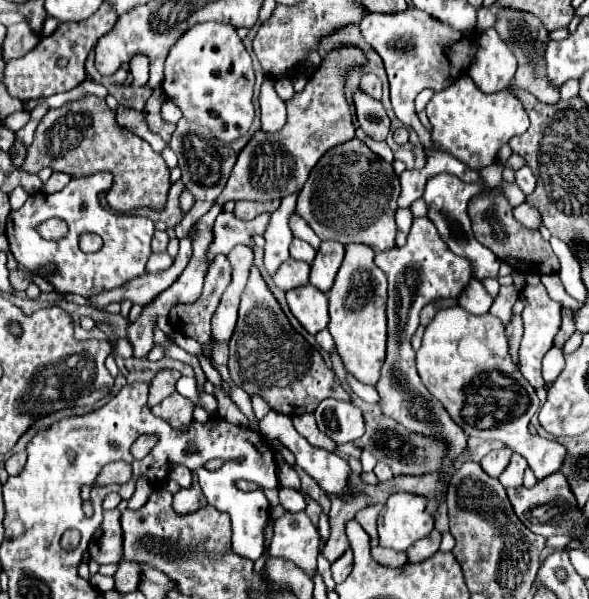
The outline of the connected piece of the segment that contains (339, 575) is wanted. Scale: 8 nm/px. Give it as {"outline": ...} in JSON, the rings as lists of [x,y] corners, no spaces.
{"outline":[[[347,549],[347,551],[343,553],[343,557],[339,557],[339,559],[331,565],[335,583],[343,583],[343,581],[347,579],[347,573],[351,573],[351,565],[353,565],[353,553],[351,553],[351,549]]]}

